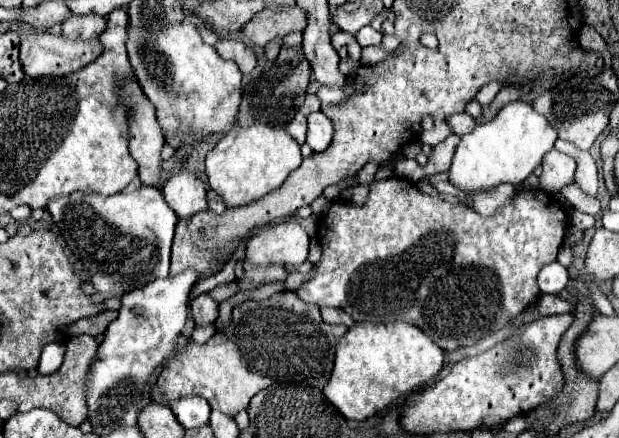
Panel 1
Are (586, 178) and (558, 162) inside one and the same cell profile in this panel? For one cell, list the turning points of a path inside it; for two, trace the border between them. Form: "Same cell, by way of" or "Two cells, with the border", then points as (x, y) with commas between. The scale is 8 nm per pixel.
Two cells, with the border (554, 148), (574, 158), (574, 161), (577, 165), (577, 169), (575, 172), (575, 182)

